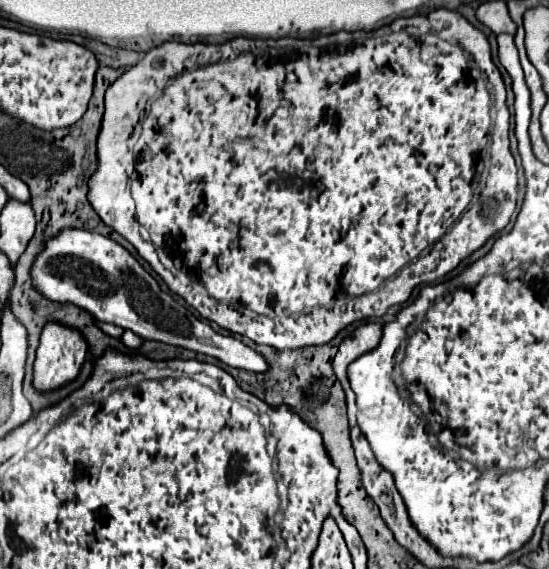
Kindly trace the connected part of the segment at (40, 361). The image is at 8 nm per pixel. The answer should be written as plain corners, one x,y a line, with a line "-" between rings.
50,324
50,328
44,328
34,360
34,380
32,380
34,390
52,392
76,380
86,360
86,350
88,346
82,340
82,336
78,336
78,332
70,332
70,328
62,328
60,324

